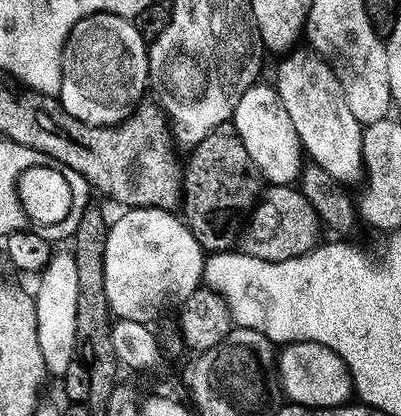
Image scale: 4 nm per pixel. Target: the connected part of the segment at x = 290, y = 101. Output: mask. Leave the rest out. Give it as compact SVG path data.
M310 48L299 49L292 49L280 61L284 61L279 66L279 82L277 81L280 100L293 120L302 149L307 149L307 158L329 172L337 182L358 183L365 174L364 123L359 122L357 116L353 116L353 108L349 108L349 100L345 100L343 85L332 63Z

